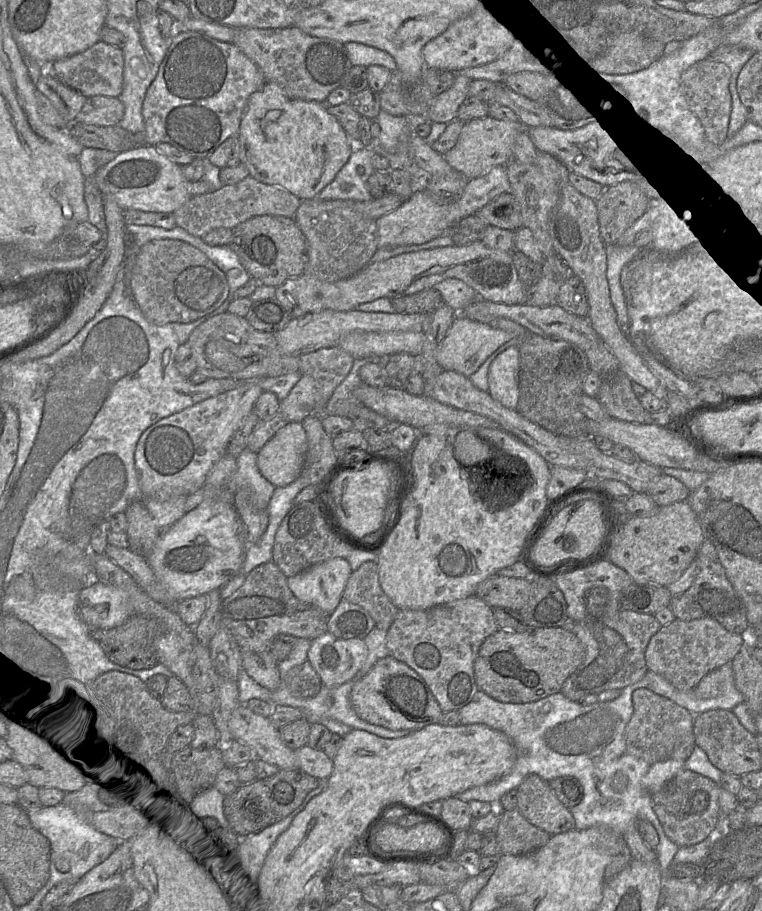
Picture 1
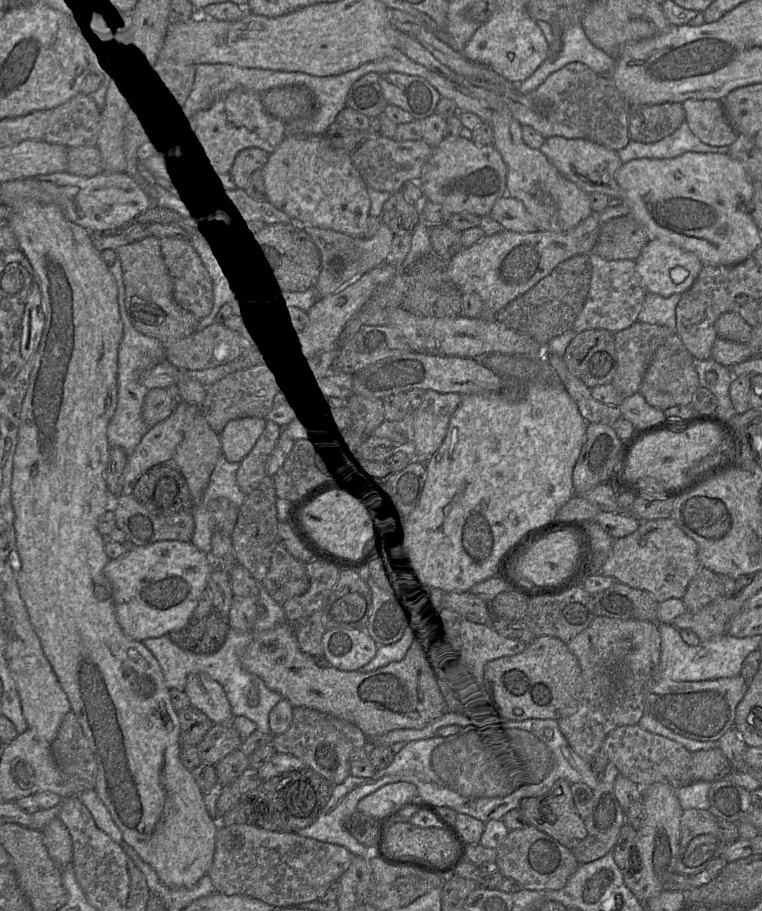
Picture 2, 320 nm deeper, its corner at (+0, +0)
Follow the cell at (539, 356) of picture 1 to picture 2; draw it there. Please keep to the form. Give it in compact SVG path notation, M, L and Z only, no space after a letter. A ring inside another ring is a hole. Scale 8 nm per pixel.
M605 329L577 333L563 359L569 370L589 388L611 383L617 370L614 333Z

